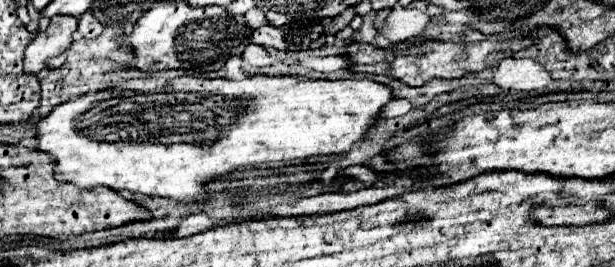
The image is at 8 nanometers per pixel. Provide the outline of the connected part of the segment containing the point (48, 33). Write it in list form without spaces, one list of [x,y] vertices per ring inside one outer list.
[[[54,16],[48,30],[38,32],[26,48],[24,72],[42,74],[46,72],[46,60],[62,54],[70,44],[78,28],[78,18],[74,16]]]

